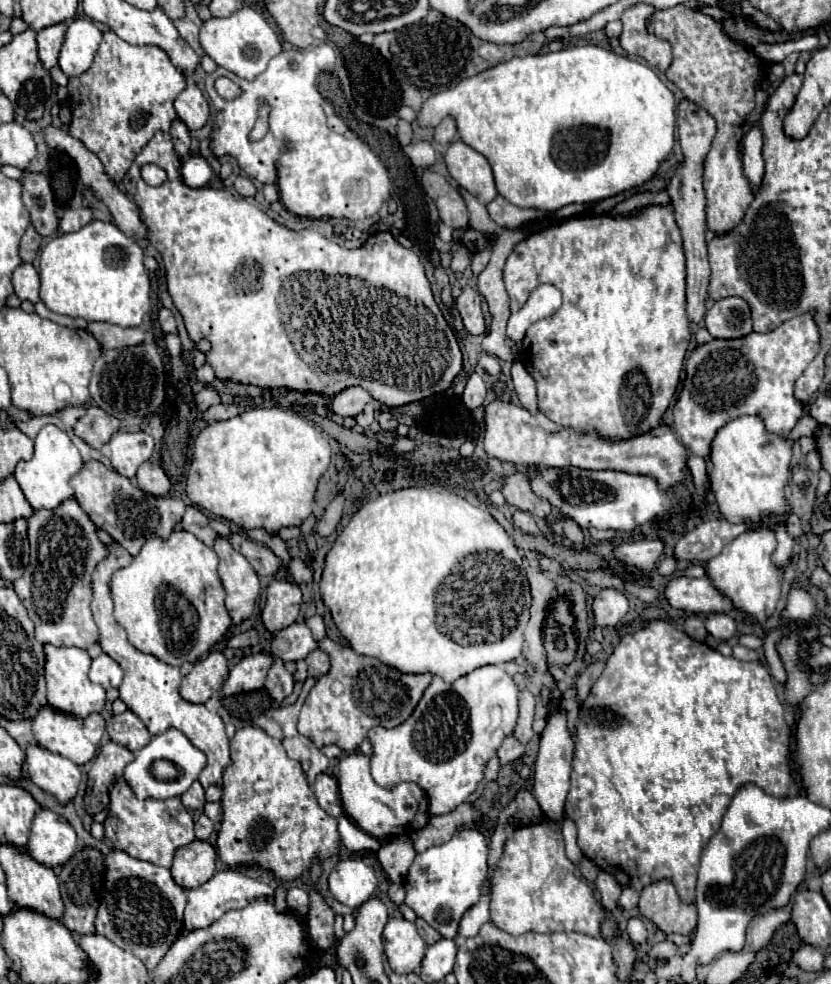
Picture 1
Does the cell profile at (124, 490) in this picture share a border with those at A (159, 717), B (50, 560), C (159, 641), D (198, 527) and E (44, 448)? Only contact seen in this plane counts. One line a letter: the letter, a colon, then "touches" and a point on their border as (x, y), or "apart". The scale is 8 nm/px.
A: touches (124, 548)
B: touches (85, 512)
C: touches (154, 537)
D: touches (183, 513)
E: touches (74, 476)

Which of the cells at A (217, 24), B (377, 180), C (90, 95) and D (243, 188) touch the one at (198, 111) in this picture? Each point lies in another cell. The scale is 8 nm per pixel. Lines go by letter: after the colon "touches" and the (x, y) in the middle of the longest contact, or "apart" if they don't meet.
A: apart
B: touches (209, 101)
C: touches (177, 96)
D: apart

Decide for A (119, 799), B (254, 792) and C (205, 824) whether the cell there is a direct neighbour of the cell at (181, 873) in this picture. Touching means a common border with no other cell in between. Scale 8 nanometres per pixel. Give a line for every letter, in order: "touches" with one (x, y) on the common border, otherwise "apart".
A: touches (178, 848)
B: touches (215, 847)
C: touches (203, 839)

